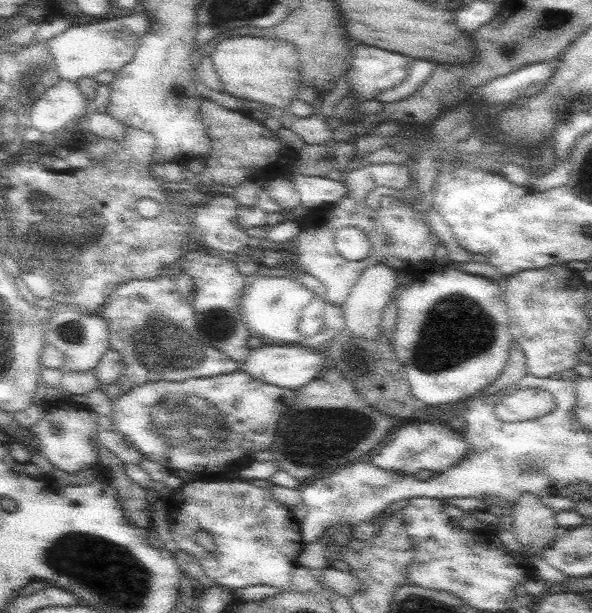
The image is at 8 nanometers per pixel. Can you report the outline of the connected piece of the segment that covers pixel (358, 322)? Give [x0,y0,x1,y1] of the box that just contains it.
[342,262,400,341]

